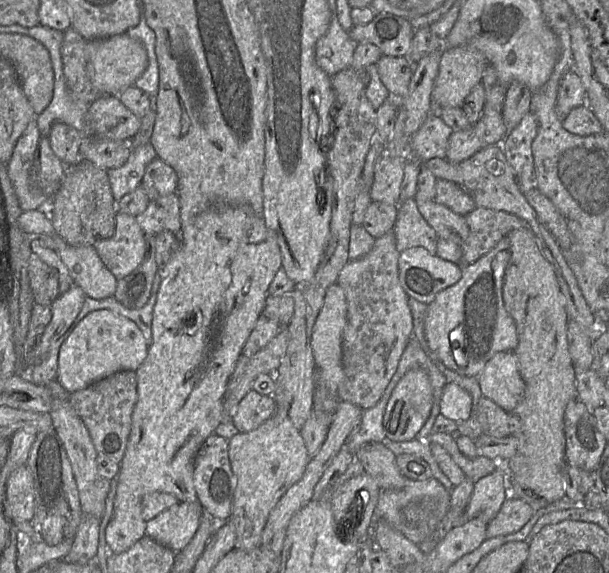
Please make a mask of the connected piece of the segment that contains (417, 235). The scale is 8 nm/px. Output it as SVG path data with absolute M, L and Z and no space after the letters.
M413 198L398 204L393 231L399 252L413 247L423 247L431 254L436 253L436 232L425 221Z

